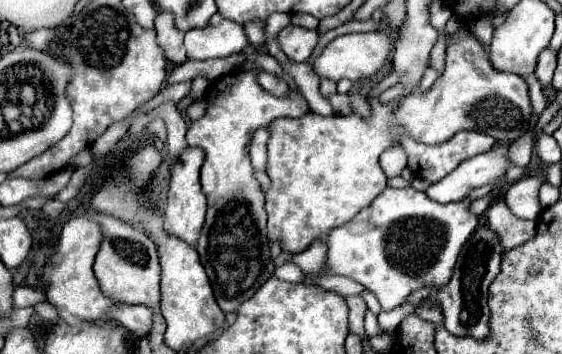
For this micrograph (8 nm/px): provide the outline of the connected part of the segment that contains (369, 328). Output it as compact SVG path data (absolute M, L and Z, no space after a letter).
M366 311L366 333L368 333L368 337L374 337L374 335L382 335L384 333L380 329L380 325L378 325L376 315L372 311Z

